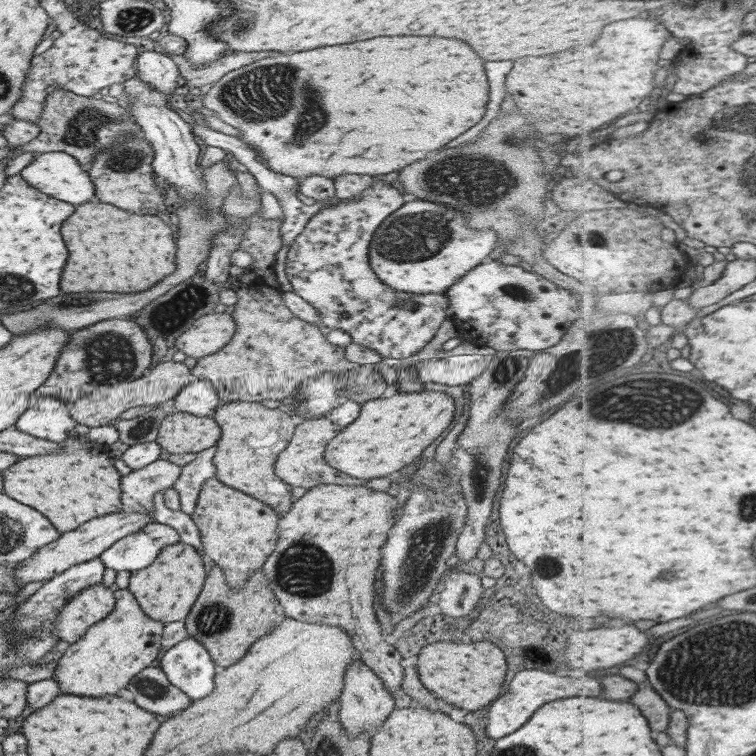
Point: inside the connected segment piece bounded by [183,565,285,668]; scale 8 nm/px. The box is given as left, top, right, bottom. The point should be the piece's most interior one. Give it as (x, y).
(226, 622)

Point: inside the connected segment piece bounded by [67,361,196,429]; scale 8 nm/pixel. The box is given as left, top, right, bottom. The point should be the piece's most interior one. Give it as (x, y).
(102, 406)

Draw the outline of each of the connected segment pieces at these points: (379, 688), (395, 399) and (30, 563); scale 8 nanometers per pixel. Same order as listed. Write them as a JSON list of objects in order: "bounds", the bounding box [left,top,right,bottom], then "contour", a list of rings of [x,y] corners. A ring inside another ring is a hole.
[{"bounds":[337,664,393,738],"contour":[[[351,664],[343,678],[343,692],[339,698],[339,716],[337,716],[347,736],[357,738],[361,732],[381,726],[381,722],[387,718],[391,710],[393,710],[393,700],[387,696],[381,680],[363,664]]]},{"bounds":[323,390,453,478],"contour":[[[422,390],[421,392],[397,392],[389,398],[367,400],[360,404],[357,418],[342,427],[342,430],[335,435],[323,451],[323,460],[339,470],[340,473],[347,474],[351,478],[383,478],[397,475],[398,470],[415,461],[423,452],[425,446],[429,446],[437,436],[453,419],[453,399],[445,392]]]},{"bounds":[11,510,153,587],"contour":[[[119,510],[113,514],[105,514],[97,518],[91,518],[87,522],[83,522],[73,530],[60,533],[51,544],[41,546],[35,549],[35,553],[31,557],[14,563],[11,567],[14,568],[13,578],[19,586],[23,587],[29,582],[43,582],[49,580],[56,574],[61,574],[63,570],[71,568],[79,562],[87,562],[91,558],[97,558],[103,550],[109,548],[109,545],[117,542],[120,538],[126,537],[128,534],[137,532],[143,525],[153,521],[153,512],[149,514],[139,514],[133,510]]]}]

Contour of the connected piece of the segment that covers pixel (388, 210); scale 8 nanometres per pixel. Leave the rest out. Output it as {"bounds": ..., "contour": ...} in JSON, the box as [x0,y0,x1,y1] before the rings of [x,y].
{"bounds":[284,178,447,358],"contour":[[[374,178],[374,184],[357,198],[337,200],[314,214],[290,244],[284,264],[284,272],[293,289],[292,292],[316,310],[320,326],[325,325],[326,330],[337,328],[347,332],[351,343],[367,347],[381,358],[407,358],[410,354],[415,354],[431,340],[439,324],[447,316],[447,299],[443,294],[411,295],[390,290],[380,282],[369,266],[367,251],[375,229],[403,203],[404,196],[395,188]]]}

